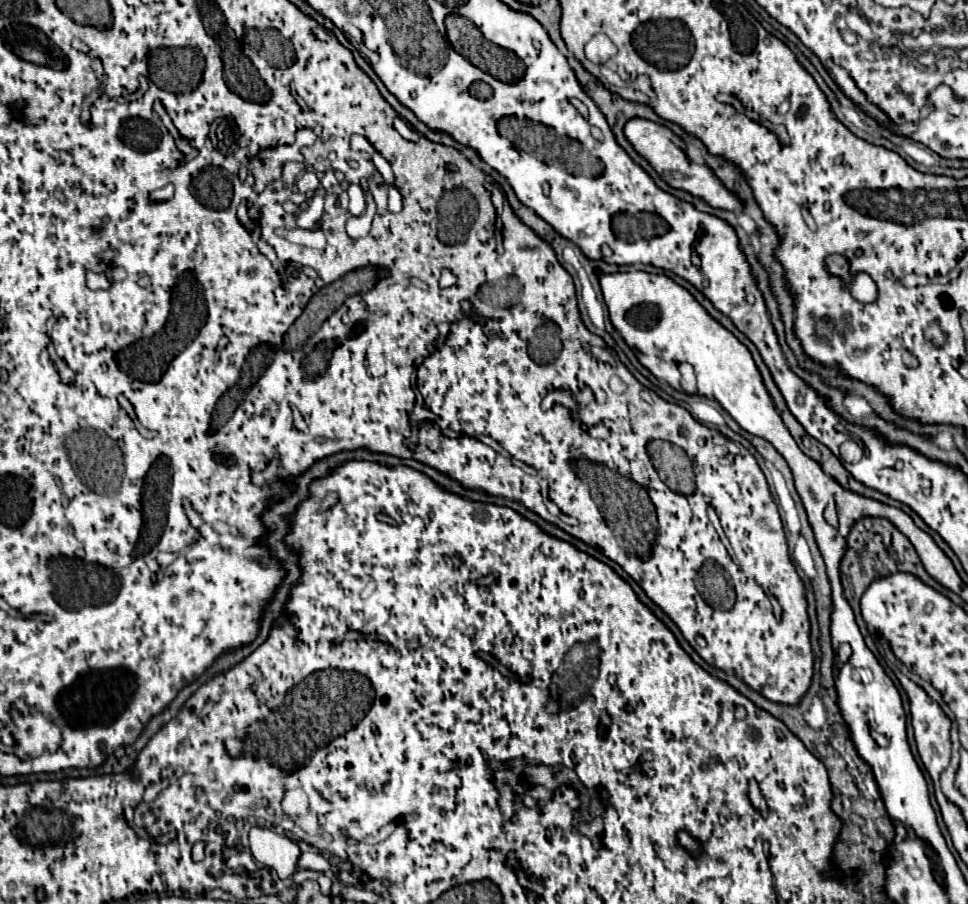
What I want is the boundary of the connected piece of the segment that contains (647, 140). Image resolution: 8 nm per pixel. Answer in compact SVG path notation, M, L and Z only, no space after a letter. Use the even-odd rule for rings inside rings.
M629 119L625 123L625 137L633 145L633 149L643 159L649 161L649 165L663 177L663 181L669 187L687 191L693 197L699 197L701 201L705 201L707 205L711 205L715 209L729 209L729 211L741 209L741 201L723 187L723 183L715 177L715 173L707 165L697 165L697 163L687 159L683 149L675 143L675 135L667 127L657 125L653 121L647 121L647 119Z

